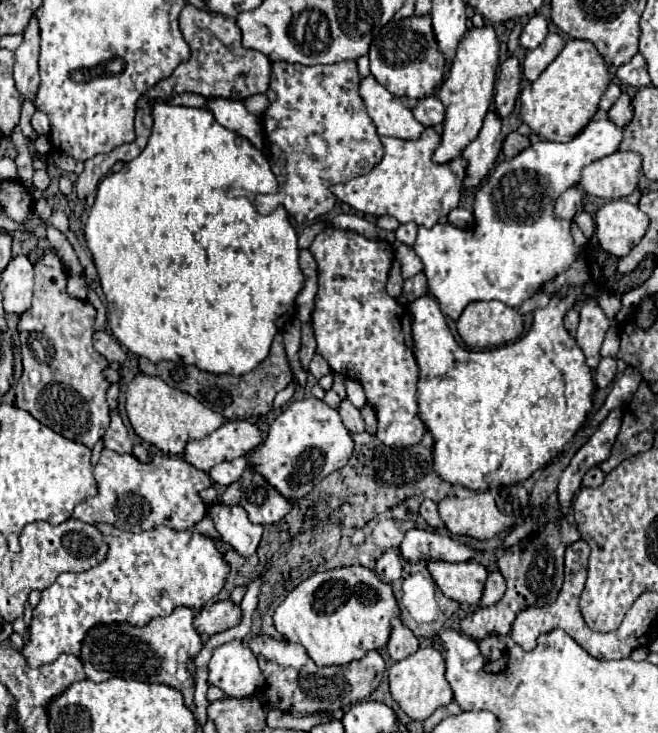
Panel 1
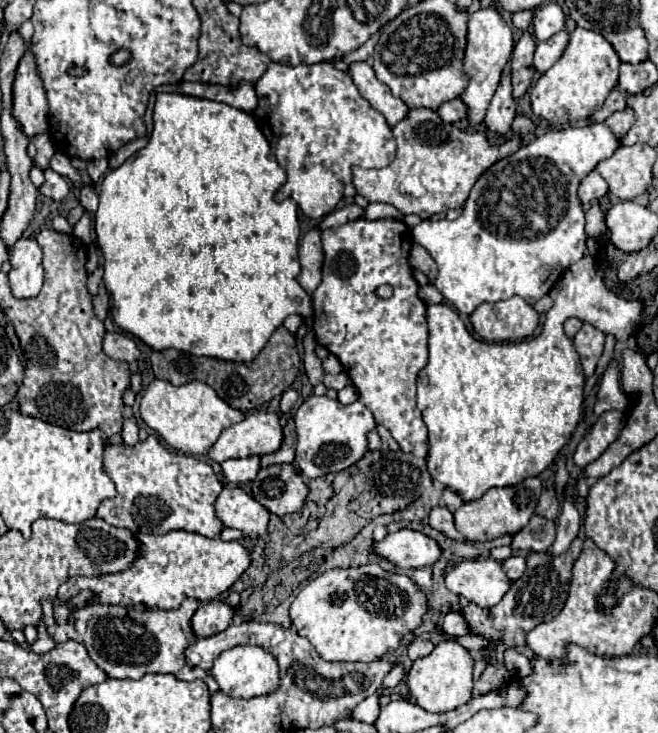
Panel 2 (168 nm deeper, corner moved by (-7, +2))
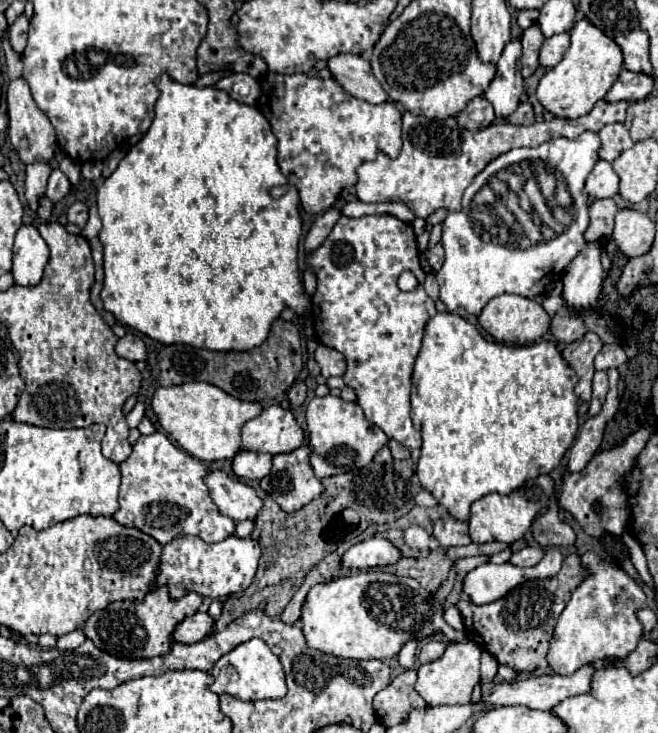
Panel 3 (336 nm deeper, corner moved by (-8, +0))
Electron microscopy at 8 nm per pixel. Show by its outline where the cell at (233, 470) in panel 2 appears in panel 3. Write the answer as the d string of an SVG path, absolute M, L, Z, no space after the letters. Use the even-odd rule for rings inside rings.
M241 451L233 459L233 473L245 481L257 481L271 473L273 455L259 453L259 451Z

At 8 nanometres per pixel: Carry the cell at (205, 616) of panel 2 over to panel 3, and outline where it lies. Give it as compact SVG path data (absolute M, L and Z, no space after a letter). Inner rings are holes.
M199 611L199 613L183 619L179 623L179 627L175 627L175 631L171 633L171 641L193 645L193 643L199 643L201 639L205 639L211 633L211 629L213 629L213 619L207 613Z

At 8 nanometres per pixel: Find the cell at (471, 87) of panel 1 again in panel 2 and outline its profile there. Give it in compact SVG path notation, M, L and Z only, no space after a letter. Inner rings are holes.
M488 7L470 15L468 41L466 41L466 53L464 53L464 73L468 77L468 87L460 95L460 99L468 109L466 119L470 127L478 127L484 121L486 109L500 85L500 75L512 55L512 49L514 49L514 39L512 39L510 27L504 23L504 19L496 9Z

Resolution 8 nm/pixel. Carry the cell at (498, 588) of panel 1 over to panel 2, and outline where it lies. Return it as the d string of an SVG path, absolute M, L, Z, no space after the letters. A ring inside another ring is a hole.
M514 555L514 557L506 559L506 561L502 561L502 569L504 569L504 573L508 575L510 581L516 581L516 579L520 579L520 575L524 573L526 561L524 561L522 555Z

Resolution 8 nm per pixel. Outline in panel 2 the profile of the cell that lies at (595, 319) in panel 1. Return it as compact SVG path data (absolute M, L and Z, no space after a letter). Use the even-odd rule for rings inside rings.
M584 323L584 327L574 337L574 347L580 353L582 369L584 369L586 377L594 375L598 359L604 351L604 333L600 329L596 329L594 325Z

